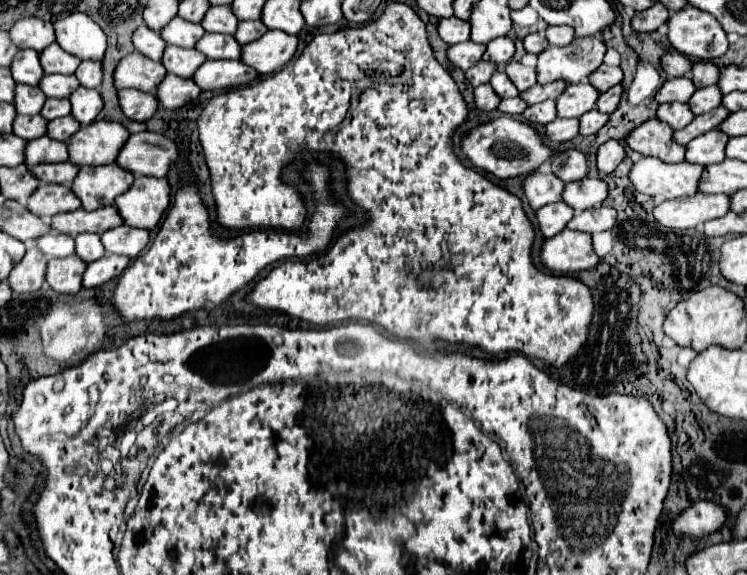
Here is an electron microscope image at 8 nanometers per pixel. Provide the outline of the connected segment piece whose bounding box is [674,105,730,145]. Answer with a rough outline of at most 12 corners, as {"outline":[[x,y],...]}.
{"outline":[[716,107],[674,131],[680,145],[718,127],[730,111]]}

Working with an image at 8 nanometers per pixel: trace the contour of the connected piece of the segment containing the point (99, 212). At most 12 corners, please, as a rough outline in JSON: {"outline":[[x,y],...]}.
{"outline":[[114,205],[96,211],[68,211],[52,227],[76,237],[122,225]]}

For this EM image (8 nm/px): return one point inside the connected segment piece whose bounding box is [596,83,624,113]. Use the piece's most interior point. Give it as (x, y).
(607, 102)

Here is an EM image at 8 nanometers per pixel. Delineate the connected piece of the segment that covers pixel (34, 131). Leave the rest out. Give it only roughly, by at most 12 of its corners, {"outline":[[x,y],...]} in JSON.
{"outline":[[18,115],[14,133],[26,141],[46,135],[48,121],[42,115]]}

